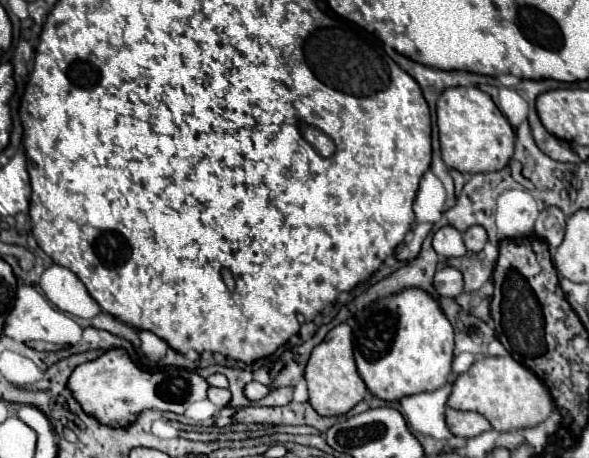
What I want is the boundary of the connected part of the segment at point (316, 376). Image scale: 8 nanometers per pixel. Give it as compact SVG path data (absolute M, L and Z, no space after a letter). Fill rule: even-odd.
M349 324L335 326L327 334L327 338L311 352L311 358L305 368L305 380L309 386L309 402L321 416L341 416L365 398L367 386L361 380L357 366L355 366Z

